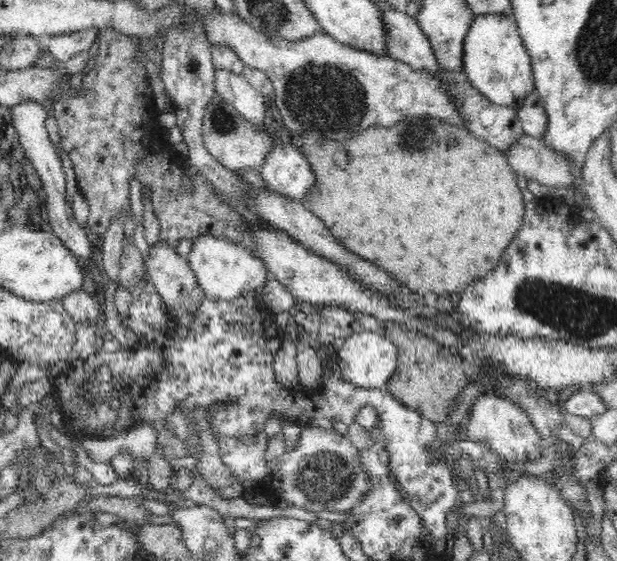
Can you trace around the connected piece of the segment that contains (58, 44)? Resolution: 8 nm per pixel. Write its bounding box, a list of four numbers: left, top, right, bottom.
[48,29,98,65]

